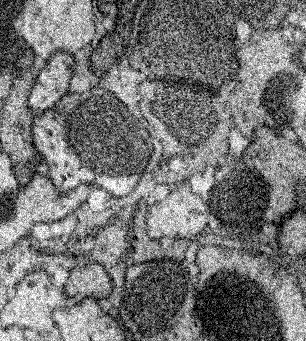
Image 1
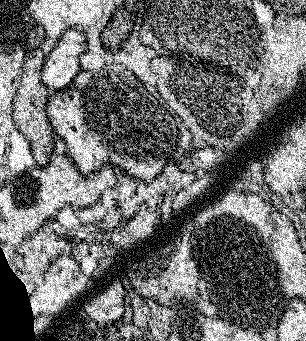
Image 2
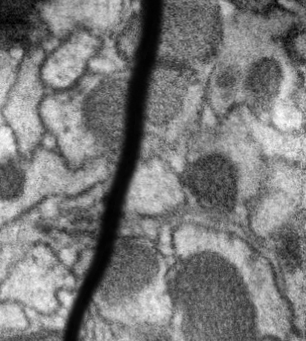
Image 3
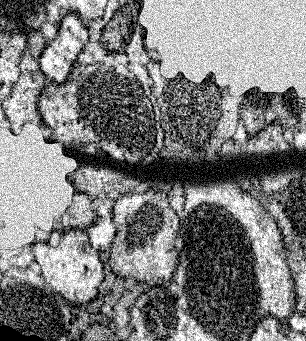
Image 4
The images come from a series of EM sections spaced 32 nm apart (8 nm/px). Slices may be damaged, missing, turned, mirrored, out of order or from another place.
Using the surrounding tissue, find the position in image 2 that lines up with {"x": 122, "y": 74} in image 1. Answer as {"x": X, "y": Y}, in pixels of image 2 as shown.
{"x": 134, "y": 51}

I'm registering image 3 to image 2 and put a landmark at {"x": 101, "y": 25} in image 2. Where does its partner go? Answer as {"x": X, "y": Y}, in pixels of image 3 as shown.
{"x": 119, "y": 32}

